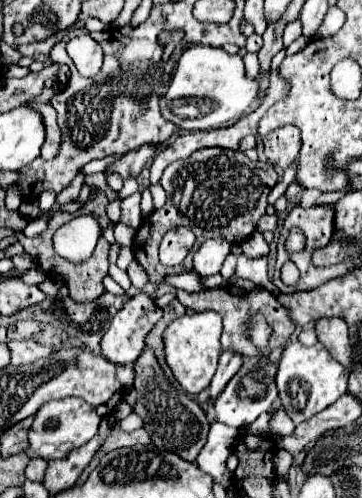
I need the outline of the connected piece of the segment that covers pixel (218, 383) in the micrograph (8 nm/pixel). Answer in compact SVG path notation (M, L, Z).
M224 350L224 352L220 354L218 370L216 370L216 374L214 374L214 378L212 378L212 384L210 384L210 388L208 388L210 400L216 398L216 396L222 392L222 388L228 384L228 380L240 370L242 362L244 362L244 356L238 354L238 352Z

